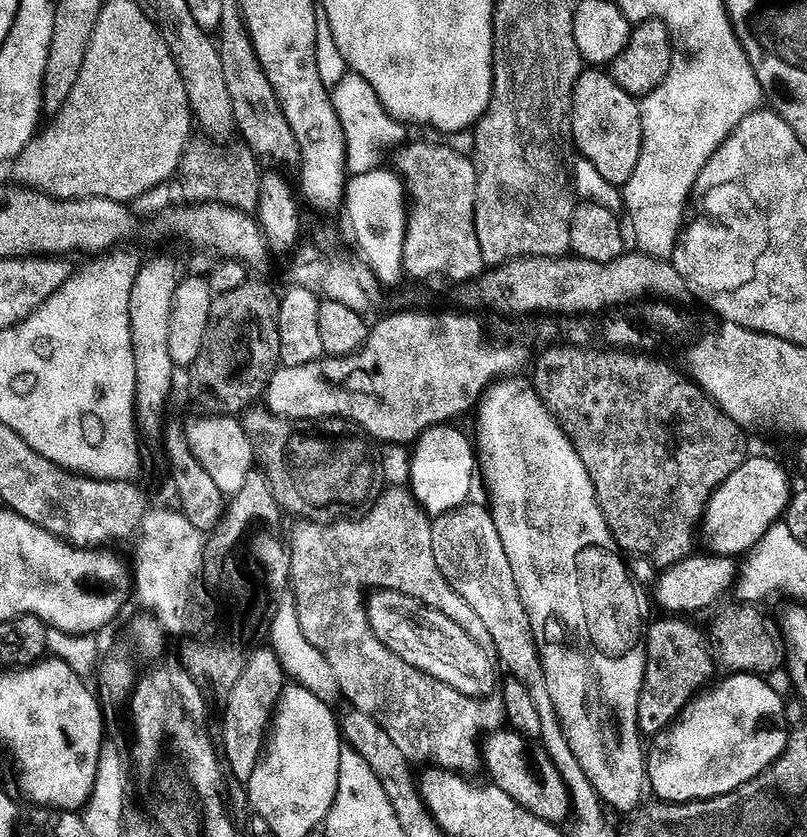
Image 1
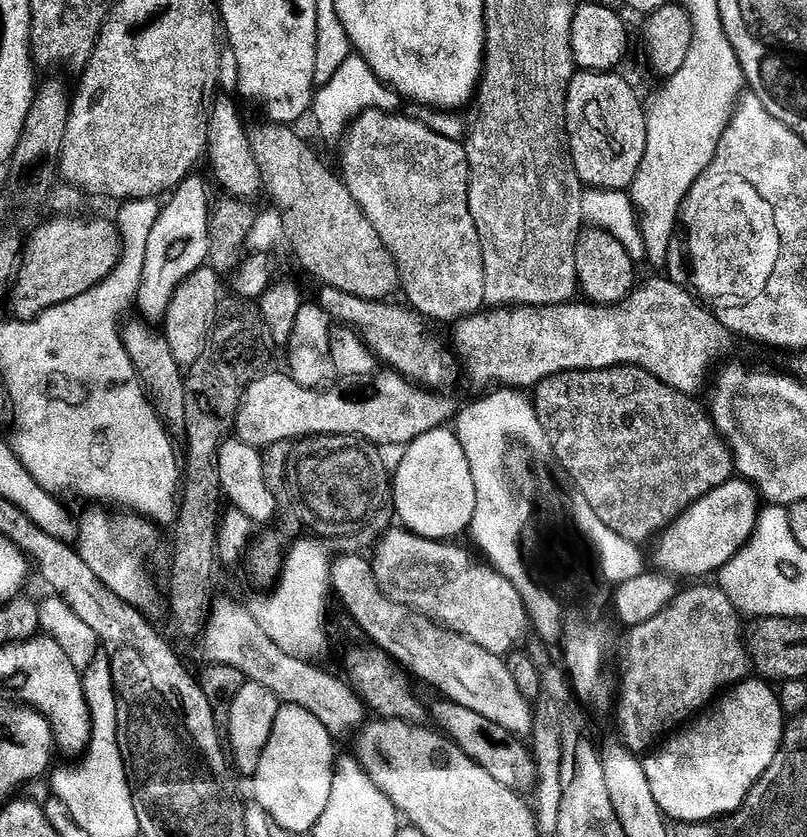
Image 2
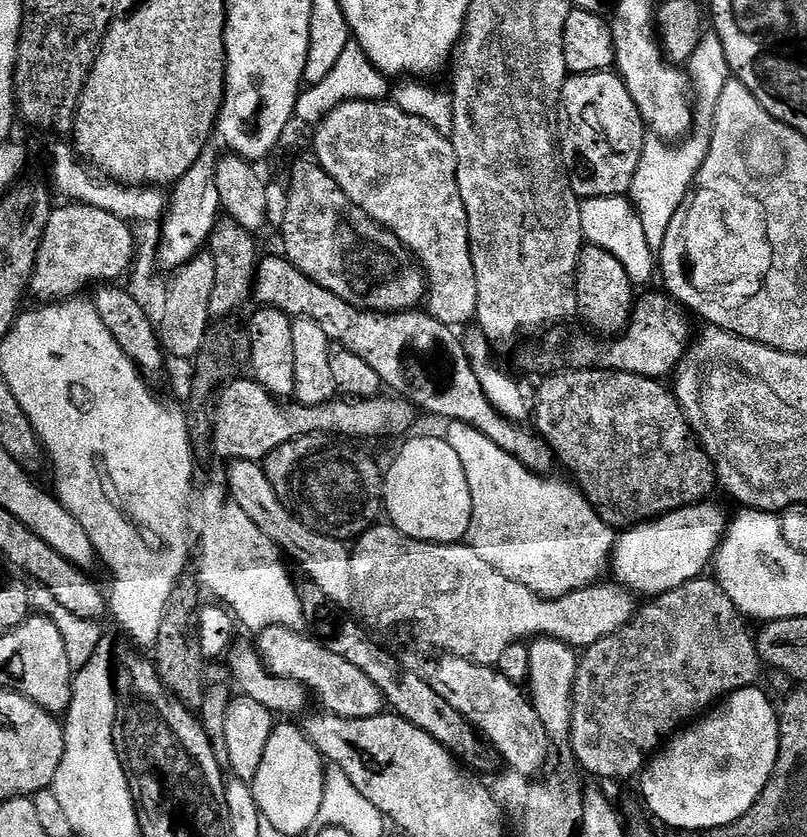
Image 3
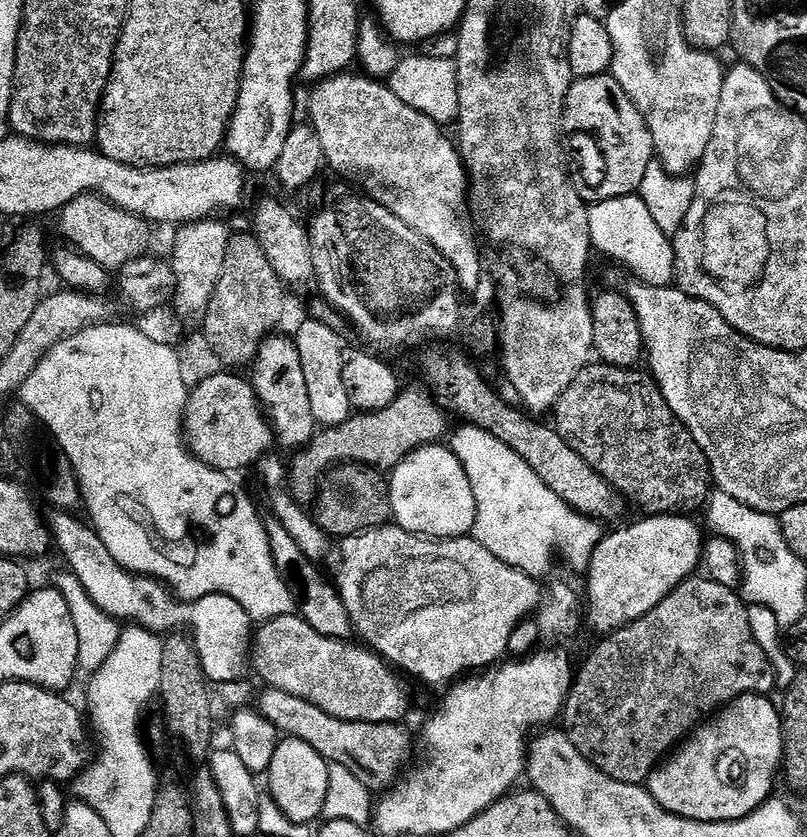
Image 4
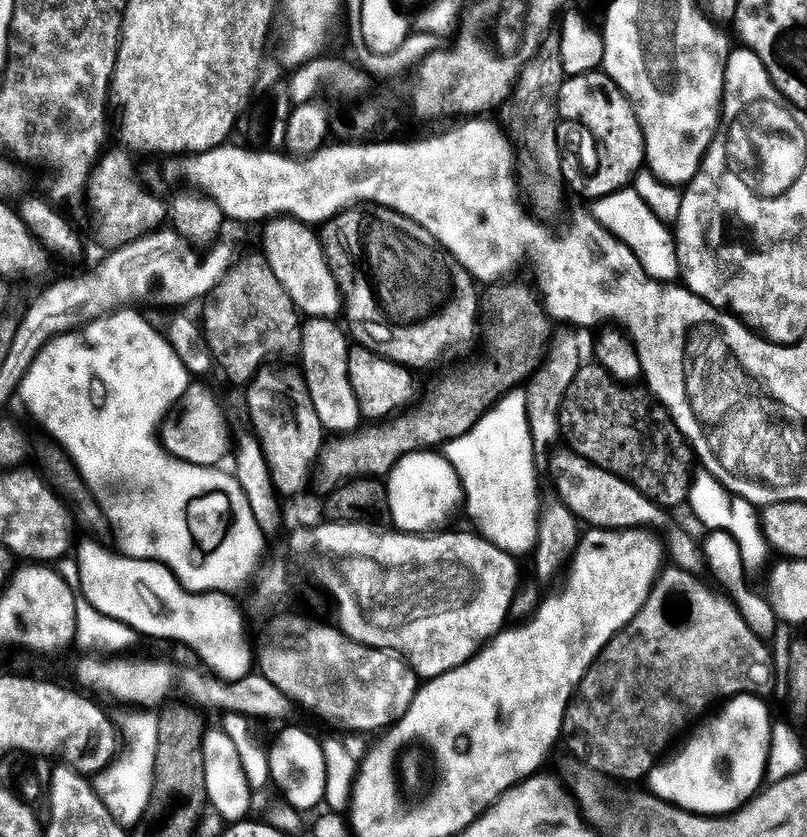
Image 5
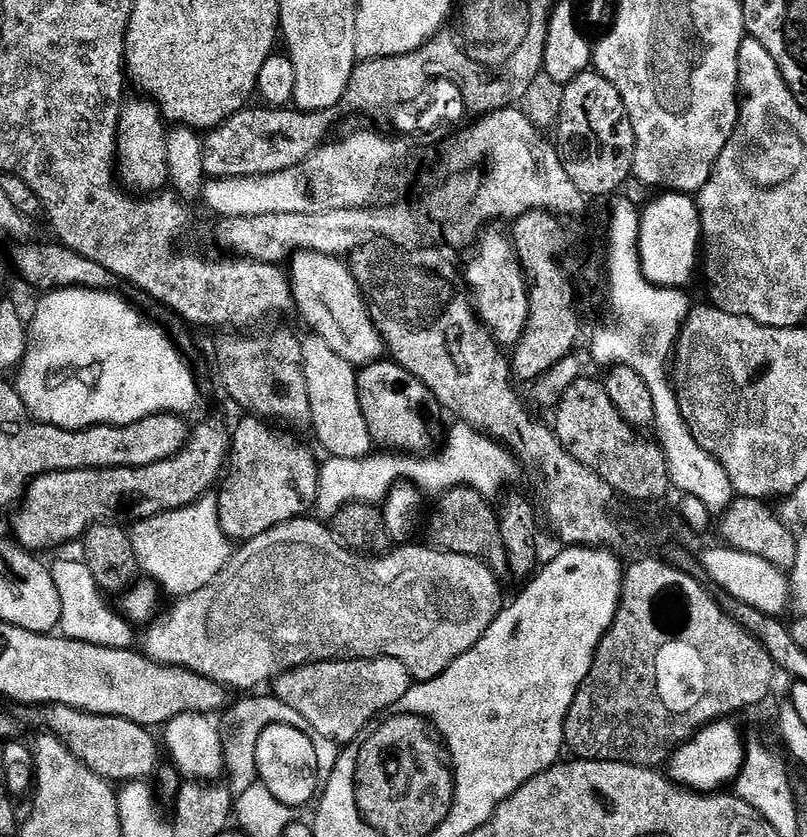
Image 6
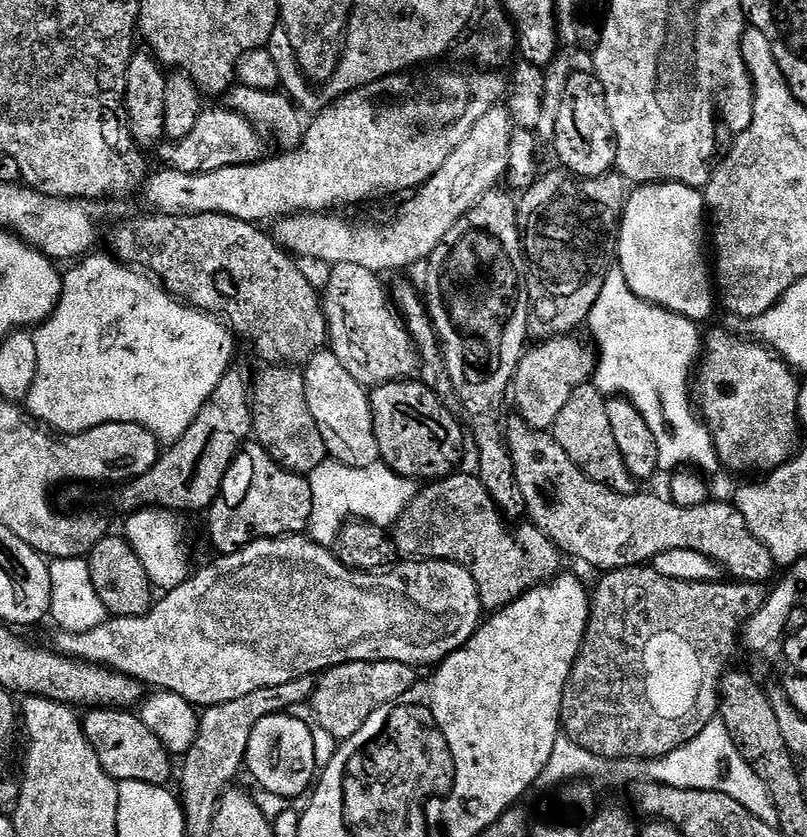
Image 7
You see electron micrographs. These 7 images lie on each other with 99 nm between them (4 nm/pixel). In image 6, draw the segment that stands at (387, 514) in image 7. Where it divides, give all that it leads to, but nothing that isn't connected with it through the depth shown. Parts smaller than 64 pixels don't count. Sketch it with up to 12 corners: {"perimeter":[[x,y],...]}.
{"perimeter":[[468,424],[440,454],[376,452],[320,464],[315,511],[379,505],[398,483],[494,498],[518,462]]}

